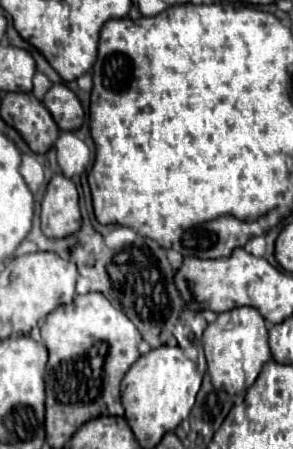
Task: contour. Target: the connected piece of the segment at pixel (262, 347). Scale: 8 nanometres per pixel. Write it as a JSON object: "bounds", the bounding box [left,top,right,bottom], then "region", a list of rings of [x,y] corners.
{"bounds":[203,307,271,395],"region":[[[237,307],[219,313],[203,333],[203,350],[215,389],[223,389],[229,395],[243,395],[261,373],[261,367],[271,359],[265,319],[253,307]]]}

